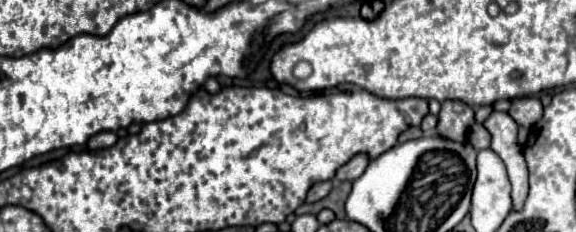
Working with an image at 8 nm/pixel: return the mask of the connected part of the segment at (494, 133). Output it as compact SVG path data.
M493 111L491 117L485 121L485 127L489 129L493 141L491 141L491 149L503 159L507 173L509 173L509 181L513 185L513 209L521 209L525 197L527 197L527 163L523 157L523 149L517 141L517 129L519 125L513 121L513 117L509 113L501 113L501 111Z

